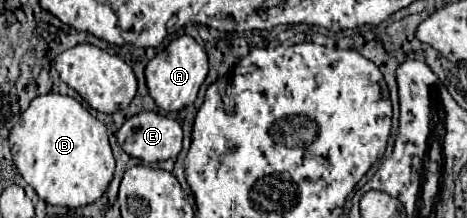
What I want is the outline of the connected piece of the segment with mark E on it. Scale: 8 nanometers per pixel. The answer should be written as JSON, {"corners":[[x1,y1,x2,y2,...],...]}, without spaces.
{"corners":[[139,113,123,123,117,133,119,145,143,163,175,159,181,151,183,131,179,121,159,113]]}

